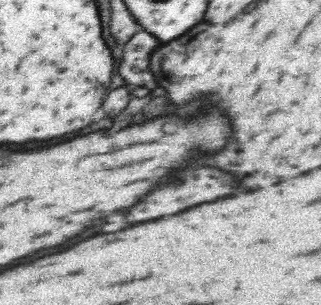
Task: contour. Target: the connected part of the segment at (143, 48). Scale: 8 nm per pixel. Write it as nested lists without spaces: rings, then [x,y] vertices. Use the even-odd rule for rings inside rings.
[[[145,30],[134,34],[131,42],[127,42],[123,46],[123,54],[119,60],[119,70],[117,70],[119,76],[127,84],[153,90],[157,86],[157,82],[153,80],[149,70],[151,53],[165,43],[167,42],[160,42]]]

